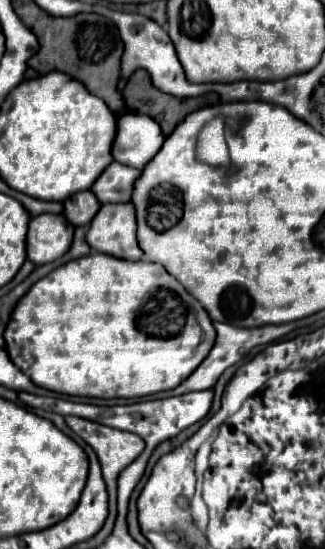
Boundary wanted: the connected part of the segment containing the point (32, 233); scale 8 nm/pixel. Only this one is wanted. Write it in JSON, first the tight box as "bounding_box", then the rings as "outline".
{"bounding_box":[26,213,74,265],"outline":[[[42,213],[30,219],[26,237],[26,255],[34,265],[60,259],[72,245],[74,227],[64,215]]]}

